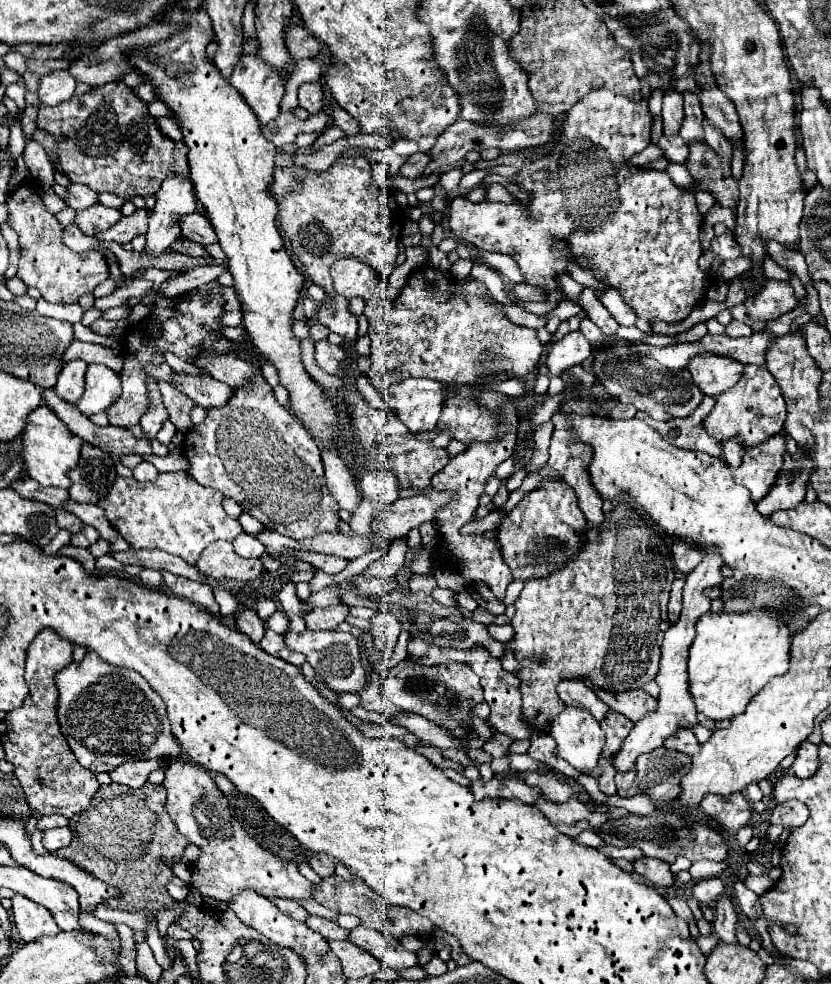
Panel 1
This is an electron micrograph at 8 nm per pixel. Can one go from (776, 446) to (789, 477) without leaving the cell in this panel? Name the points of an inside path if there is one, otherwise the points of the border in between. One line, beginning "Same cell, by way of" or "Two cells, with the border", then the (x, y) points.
Two cells, with the border (755, 503), (759, 502), (765, 495), (768, 495), (773, 483), (776, 483), (777, 475), (780, 475), (781, 467), (784, 465), (784, 456), (788, 453)

